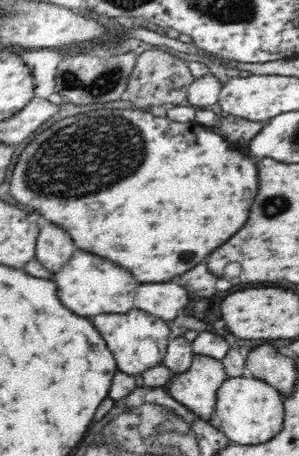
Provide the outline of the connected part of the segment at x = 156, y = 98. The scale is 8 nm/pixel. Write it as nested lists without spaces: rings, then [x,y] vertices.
[[[146,50],[137,57],[126,91],[129,101],[141,110],[149,111],[149,108],[153,106],[166,108],[181,106],[181,101],[187,98],[187,87],[193,80],[193,74],[183,59],[162,50]]]

